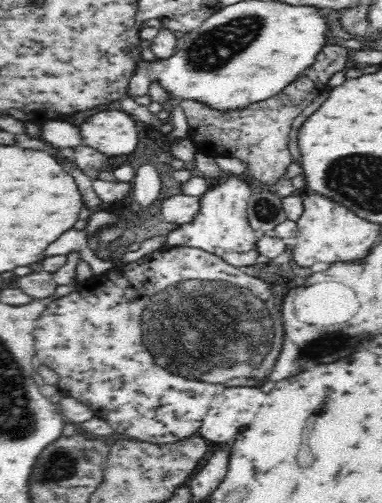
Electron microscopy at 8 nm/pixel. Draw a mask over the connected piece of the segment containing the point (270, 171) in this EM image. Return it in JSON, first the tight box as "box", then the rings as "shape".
{"box":[179,44,348,185],"shape":[[[325,44],[319,53],[315,55],[315,61],[308,65],[290,85],[270,97],[269,100],[251,104],[249,108],[243,108],[241,112],[233,115],[220,115],[219,112],[208,111],[199,107],[199,104],[180,101],[179,107],[185,113],[188,122],[187,139],[193,142],[195,151],[211,155],[211,157],[233,157],[239,159],[247,169],[247,175],[251,175],[261,185],[275,185],[279,179],[285,177],[287,167],[292,162],[289,152],[289,131],[293,119],[313,103],[317,95],[321,95],[327,87],[330,78],[343,69],[345,57],[348,51],[337,44]]]}

